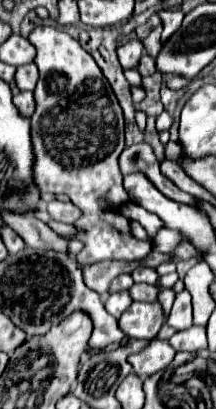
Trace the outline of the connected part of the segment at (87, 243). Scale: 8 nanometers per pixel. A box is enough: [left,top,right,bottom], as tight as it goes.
[30,25,150,265]

